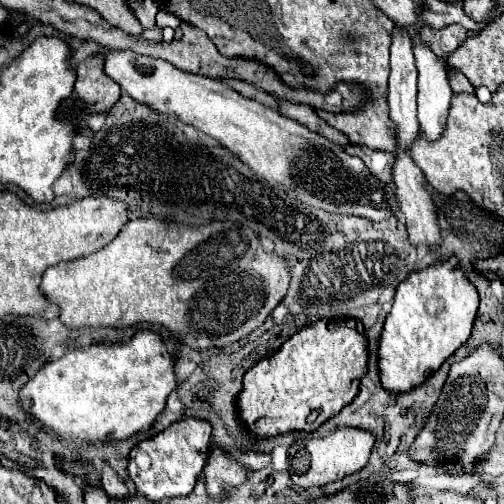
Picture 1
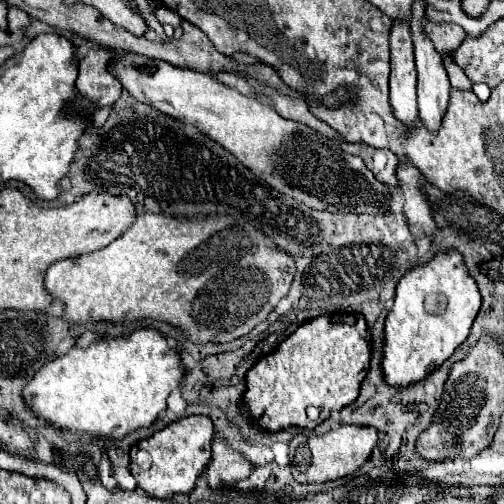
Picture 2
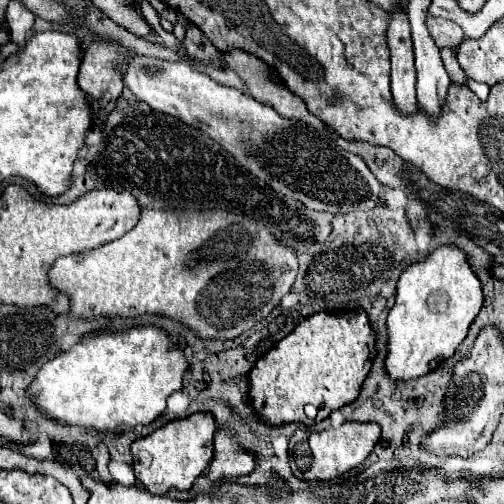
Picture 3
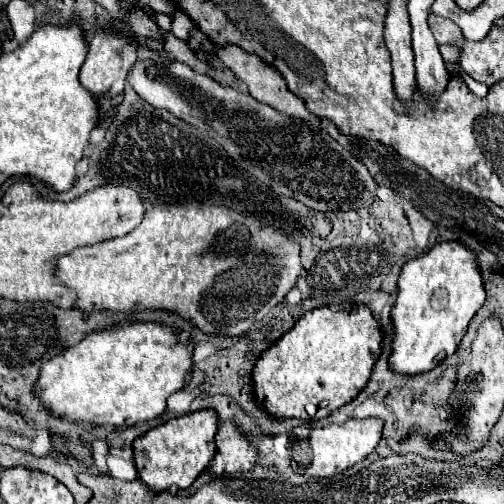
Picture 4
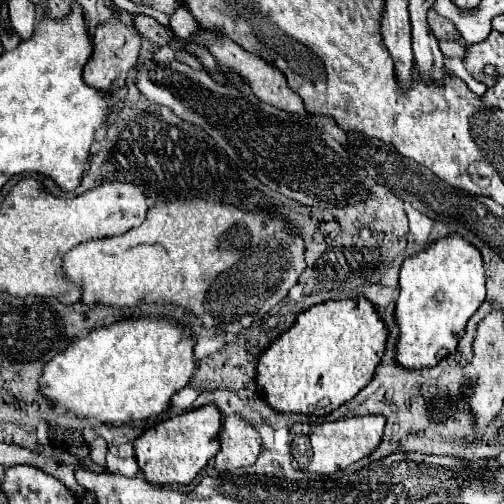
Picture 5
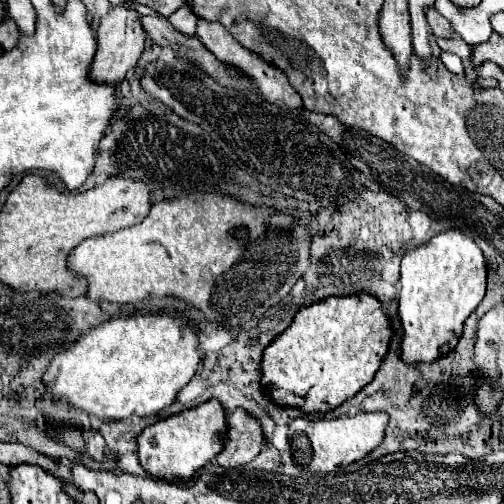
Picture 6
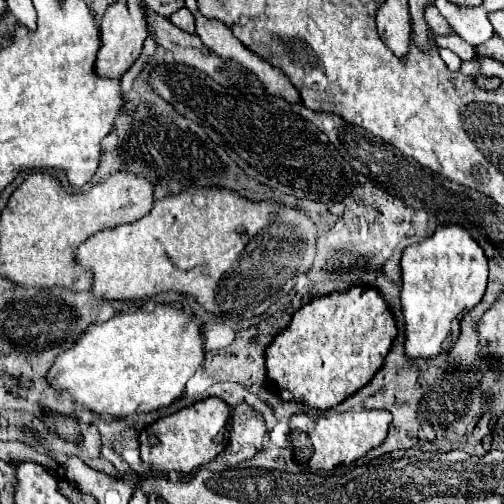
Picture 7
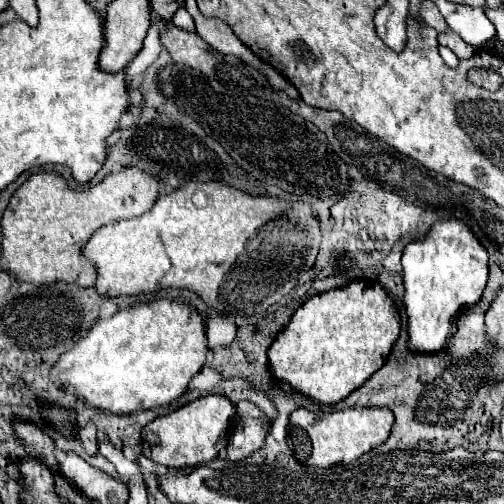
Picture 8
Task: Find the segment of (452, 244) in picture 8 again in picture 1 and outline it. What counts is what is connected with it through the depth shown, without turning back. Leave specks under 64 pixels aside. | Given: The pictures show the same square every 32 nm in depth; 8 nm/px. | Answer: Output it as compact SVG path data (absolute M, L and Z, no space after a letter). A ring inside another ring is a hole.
M456 258L414 272L394 296L390 314L378 344L380 384L392 394L404 394L420 386L470 338L478 310L478 292L466 280Z

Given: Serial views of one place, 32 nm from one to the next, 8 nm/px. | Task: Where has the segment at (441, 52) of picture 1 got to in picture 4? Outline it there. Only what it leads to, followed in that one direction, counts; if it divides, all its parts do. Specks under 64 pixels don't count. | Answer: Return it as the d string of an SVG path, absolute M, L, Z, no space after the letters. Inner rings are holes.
M430 14L428 16L428 26L436 38L436 42L442 46L442 44L456 44L460 46L464 42L464 36L462 36L462 30L452 22L452 20L446 20L446 18L440 18L440 16L434 16Z

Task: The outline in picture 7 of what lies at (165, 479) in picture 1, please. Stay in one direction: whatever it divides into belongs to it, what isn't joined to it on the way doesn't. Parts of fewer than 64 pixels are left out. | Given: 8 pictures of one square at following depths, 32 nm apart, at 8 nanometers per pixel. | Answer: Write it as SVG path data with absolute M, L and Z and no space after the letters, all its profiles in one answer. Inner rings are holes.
M206 398L196 402L188 408L178 410L166 418L156 420L154 424L146 426L138 440L140 440L140 458L144 464L152 468L152 472L178 472L178 474L192 474L198 466L212 462L222 450L224 440L230 428L230 408L220 398Z

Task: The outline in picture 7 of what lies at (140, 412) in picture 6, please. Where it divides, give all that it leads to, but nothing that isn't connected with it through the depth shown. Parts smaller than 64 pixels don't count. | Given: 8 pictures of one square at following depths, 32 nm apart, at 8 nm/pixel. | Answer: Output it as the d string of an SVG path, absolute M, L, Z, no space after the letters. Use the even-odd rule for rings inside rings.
M156 306L154 310L140 308L128 314L122 312L102 324L90 326L90 330L70 350L56 356L46 374L46 380L56 392L70 394L72 402L80 408L98 416L122 418L132 414L148 414L170 406L182 394L186 382L194 376L202 362L204 352L196 318L186 316L186 312L174 306Z

